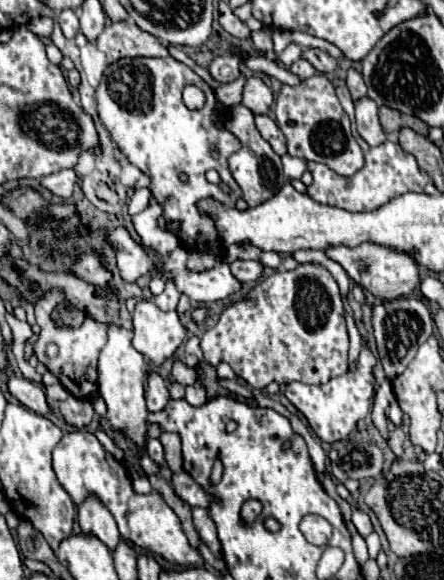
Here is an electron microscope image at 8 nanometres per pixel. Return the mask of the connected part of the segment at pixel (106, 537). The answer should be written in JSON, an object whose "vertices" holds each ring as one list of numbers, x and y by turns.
{"vertices":[[90,497,84,505,78,507,78,525,84,535,98,537,110,551,116,551,120,543,120,533,112,513,100,501]]}

